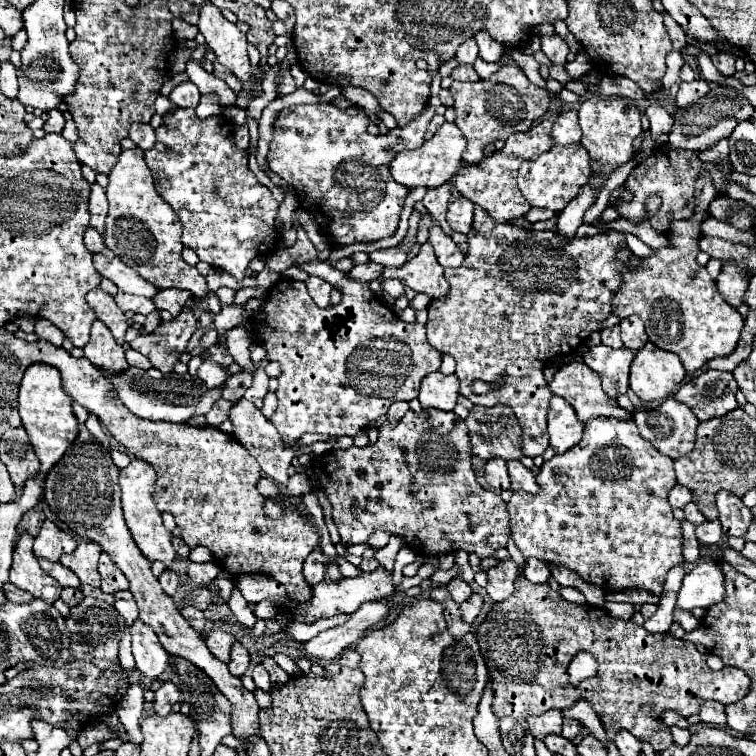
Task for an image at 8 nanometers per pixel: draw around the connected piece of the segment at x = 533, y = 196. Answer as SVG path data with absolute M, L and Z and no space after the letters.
M578 143L566 145L566 147L554 145L550 151L522 163L522 167L518 169L518 187L532 207L562 211L562 207L566 207L566 203L572 197L576 197L578 189L586 185L588 175L590 175L588 159L590 159L588 153Z

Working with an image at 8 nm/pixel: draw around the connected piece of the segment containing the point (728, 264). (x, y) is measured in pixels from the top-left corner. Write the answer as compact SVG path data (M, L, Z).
M734 259L724 261L722 271L716 279L716 285L718 285L720 295L732 307L738 307L744 303L744 293L746 293L746 287L750 285L750 273L742 267L738 267L738 263L734 263Z

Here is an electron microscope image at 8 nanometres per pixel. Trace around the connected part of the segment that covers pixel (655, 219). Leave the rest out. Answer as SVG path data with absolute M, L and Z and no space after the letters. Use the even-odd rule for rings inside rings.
M660 145L656 147L640 165L636 165L632 169L632 173L628 175L628 179L624 181L624 189L632 193L632 201L616 201L612 203L612 207L618 211L620 217L628 219L630 223L642 223L642 221L650 221L652 229L658 233L668 233L670 231L670 223L678 221L678 219L690 219L694 215L696 209L696 179L700 173L708 173L712 177L712 183L718 191L718 195L726 195L726 179L728 175L716 165L716 163L704 163L700 159L698 151L672 151L670 145ZM658 195L662 199L660 209L648 217L646 211L646 199Z

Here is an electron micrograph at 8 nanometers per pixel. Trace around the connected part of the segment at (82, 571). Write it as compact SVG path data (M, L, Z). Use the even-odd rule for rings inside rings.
M80 541L76 551L70 555L62 555L60 563L72 569L80 583L88 583L92 587L100 587L100 575L98 575L98 557L102 547L98 547L94 541Z

